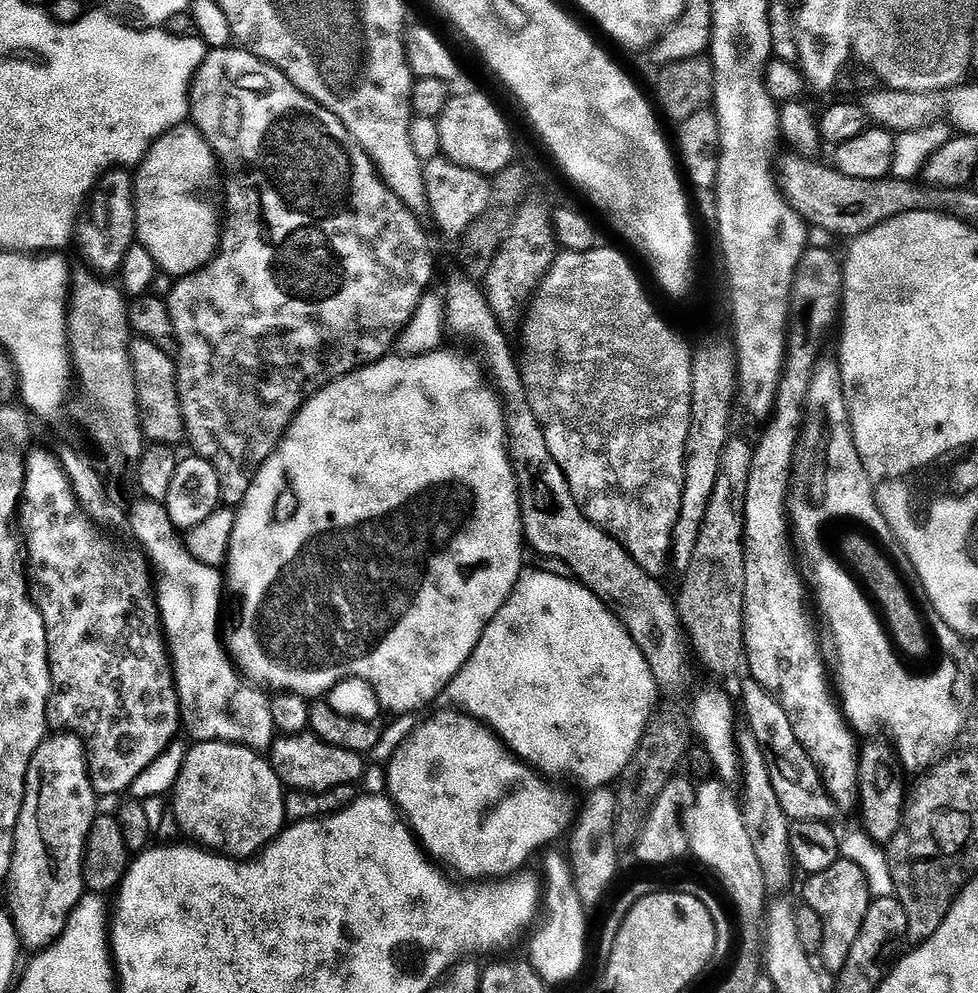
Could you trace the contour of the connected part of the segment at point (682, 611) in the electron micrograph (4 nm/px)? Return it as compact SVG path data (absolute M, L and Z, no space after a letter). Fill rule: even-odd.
M718 477L692 560L686 565L688 573L680 584L680 596L675 597L676 611L691 649L696 650L701 662L716 676L739 677L748 664L743 636L744 530L741 505L732 508L732 488L728 488L728 479Z

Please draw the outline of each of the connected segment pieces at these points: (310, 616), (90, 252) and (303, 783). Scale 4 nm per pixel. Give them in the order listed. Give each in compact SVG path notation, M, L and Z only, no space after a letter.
M436 351L404 356L389 354L377 364L367 364L315 392L292 419L292 433L279 455L259 467L245 498L235 509L236 518L232 528L230 524L230 539L226 544L226 612L232 615L232 629L226 632L226 647L237 669L261 689L273 688L276 694L324 698L343 680L362 679L370 684L380 700L382 694L392 694L392 690L388 690L392 684L380 682L384 676L374 676L374 670L396 670L398 666L386 664L390 658L394 658L394 664L396 658L400 658L400 668L404 668L406 678L406 714L416 714L443 688L447 689L462 666L466 666L484 628L519 582L519 574L526 567L526 541L520 517L520 493L505 444L501 403L475 363L472 365L452 352Z
M125 169L105 172L96 183L94 191L80 215L73 232L74 248L77 248L85 264L101 277L119 273L125 256L133 249L136 234L135 181Z
M311 732L295 735L283 735L274 744L274 767L281 783L287 789L306 790L322 794L340 787L342 784L352 784L358 781L364 770L363 760L359 753L340 749L325 744L324 741Z

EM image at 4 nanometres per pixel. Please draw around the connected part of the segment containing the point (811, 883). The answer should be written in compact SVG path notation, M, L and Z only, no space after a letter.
M843 857L821 874L809 875L804 888L805 905L816 911L823 922L823 942L820 958L825 968L836 976L844 969L850 948L860 932L863 920L872 901L865 875L858 864Z

